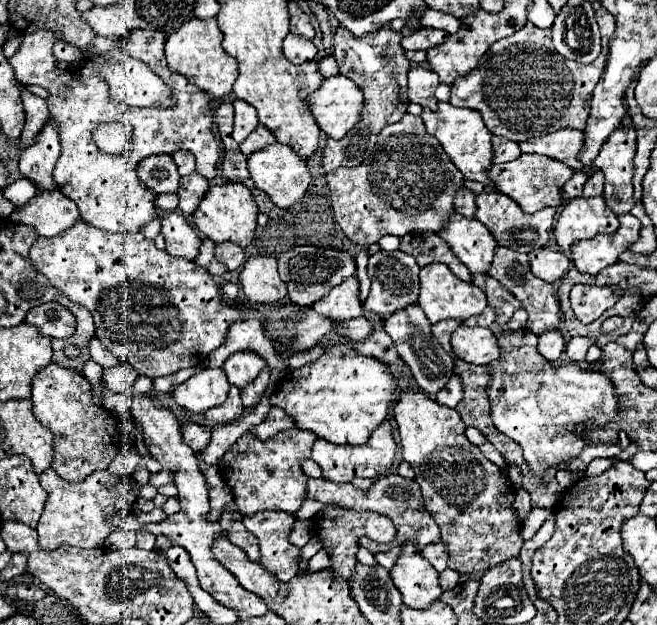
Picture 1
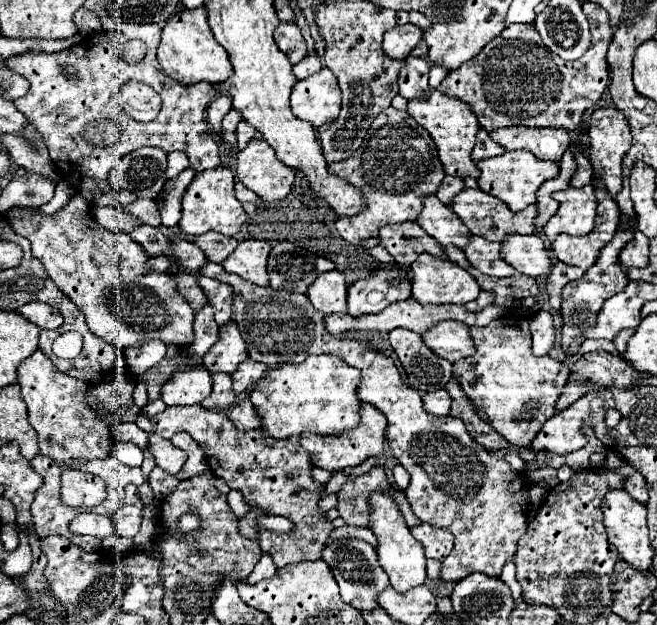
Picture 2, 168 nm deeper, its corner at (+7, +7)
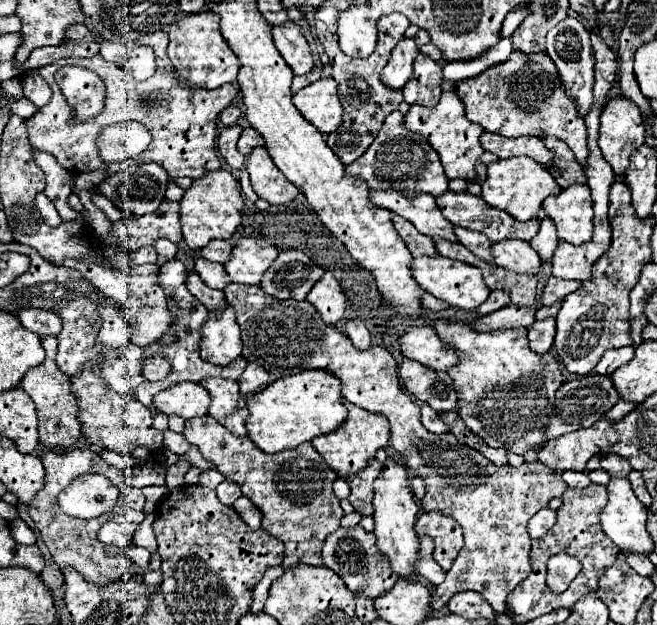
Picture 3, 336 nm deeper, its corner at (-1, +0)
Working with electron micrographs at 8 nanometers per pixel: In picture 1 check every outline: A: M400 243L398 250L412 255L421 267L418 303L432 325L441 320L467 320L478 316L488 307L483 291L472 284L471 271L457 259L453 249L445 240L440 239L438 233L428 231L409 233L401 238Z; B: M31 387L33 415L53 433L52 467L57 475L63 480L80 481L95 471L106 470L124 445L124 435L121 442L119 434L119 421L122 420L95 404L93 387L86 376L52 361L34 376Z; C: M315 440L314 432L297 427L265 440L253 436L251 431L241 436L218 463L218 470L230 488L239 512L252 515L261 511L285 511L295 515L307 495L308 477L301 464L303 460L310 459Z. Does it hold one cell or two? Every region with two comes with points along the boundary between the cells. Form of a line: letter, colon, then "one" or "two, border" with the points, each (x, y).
A: two, border (421, 268), (432, 261), (441, 261), (454, 275), (471, 283)
B: one
C: one

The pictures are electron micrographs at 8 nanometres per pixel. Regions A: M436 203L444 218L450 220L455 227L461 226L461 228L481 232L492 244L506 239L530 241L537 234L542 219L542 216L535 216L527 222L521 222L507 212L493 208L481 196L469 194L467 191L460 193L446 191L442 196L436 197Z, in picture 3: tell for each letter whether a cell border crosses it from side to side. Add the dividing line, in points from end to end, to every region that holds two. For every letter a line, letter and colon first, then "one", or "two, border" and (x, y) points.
A: one

